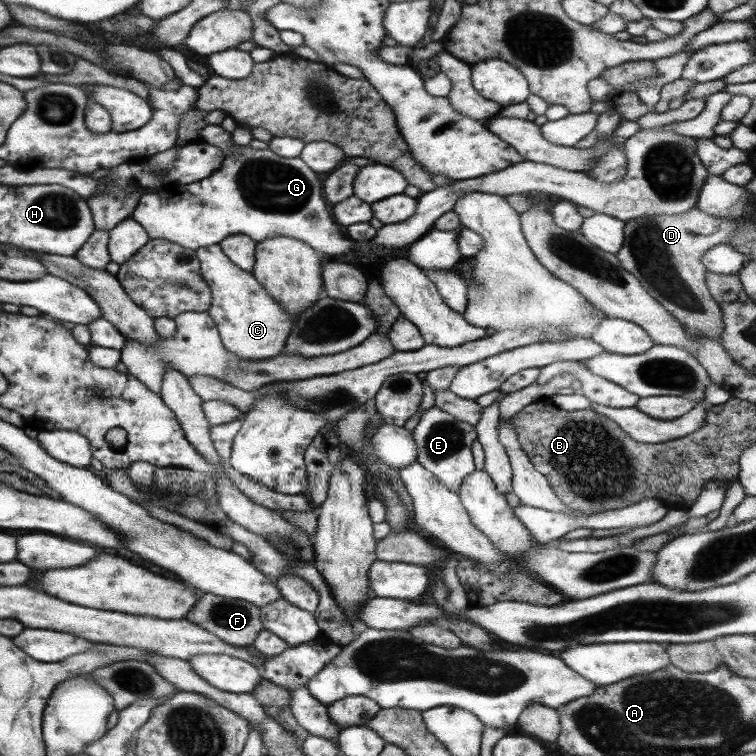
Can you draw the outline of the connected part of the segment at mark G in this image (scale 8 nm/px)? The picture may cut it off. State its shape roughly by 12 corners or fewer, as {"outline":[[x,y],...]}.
{"outline":[[232,147],[202,181],[143,194],[151,239],[192,250],[286,235],[326,260],[338,230],[300,157]]}

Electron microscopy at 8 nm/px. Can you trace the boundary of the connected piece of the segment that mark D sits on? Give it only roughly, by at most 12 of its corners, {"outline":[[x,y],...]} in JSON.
{"outline":[[696,206],[626,221],[616,254],[681,325],[720,341],[702,255],[738,221]]}

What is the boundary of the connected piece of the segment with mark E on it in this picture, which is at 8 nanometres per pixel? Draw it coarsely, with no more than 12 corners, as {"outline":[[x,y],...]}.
{"outline":[[433,406],[412,431],[417,460],[458,493],[476,470],[475,426]]}

